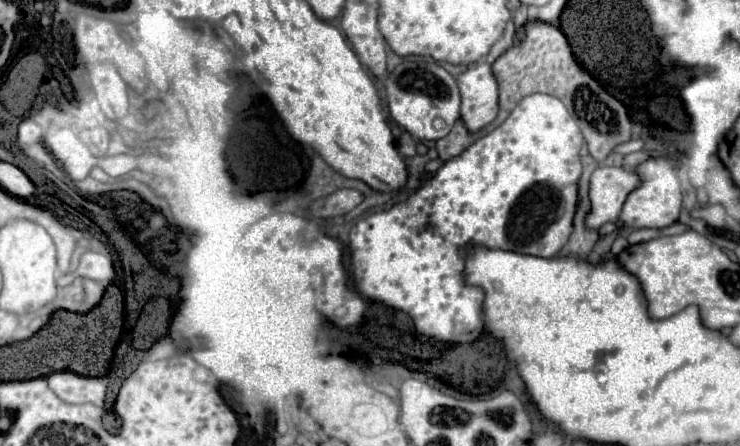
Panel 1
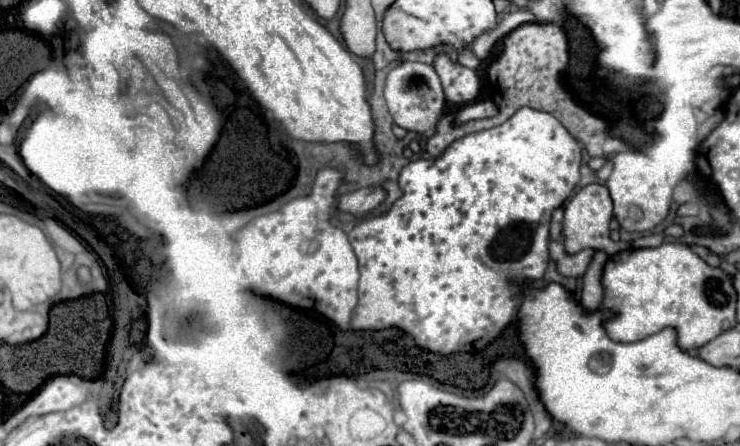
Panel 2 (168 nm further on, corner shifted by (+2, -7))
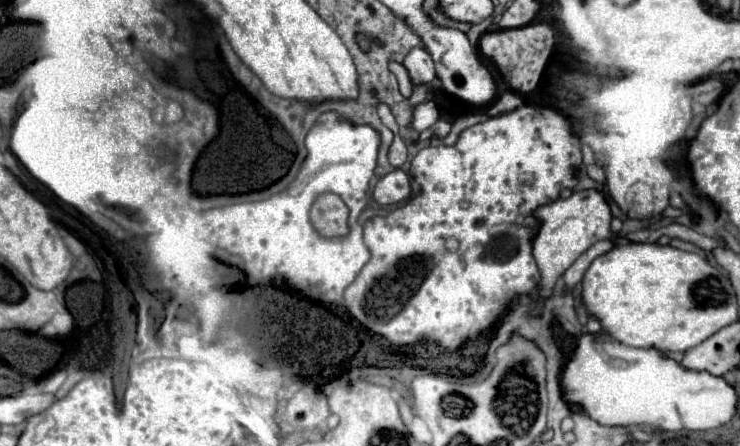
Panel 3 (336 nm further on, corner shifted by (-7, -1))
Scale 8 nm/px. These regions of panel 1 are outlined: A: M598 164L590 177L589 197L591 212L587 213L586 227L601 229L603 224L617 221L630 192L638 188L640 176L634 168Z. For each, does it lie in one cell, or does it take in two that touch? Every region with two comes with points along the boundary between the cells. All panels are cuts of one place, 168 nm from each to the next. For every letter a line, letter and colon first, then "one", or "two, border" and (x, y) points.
A: one

